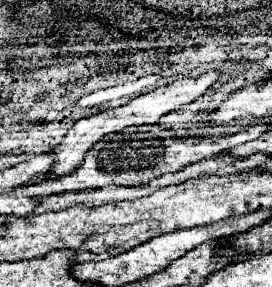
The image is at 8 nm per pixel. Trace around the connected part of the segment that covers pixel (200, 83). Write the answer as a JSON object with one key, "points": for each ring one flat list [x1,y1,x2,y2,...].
{"points":[[209,71,209,73,205,73,205,75,197,77,197,79,177,79,177,81,169,83,169,85,165,85,165,87,159,87,159,89,155,89,155,91,149,91,149,93,145,93,145,95,139,95,139,97,131,99,127,105,121,105,121,107,117,107,117,109,107,109,107,111,101,111,101,113,95,113,95,115,89,115,89,117,79,119,79,121,67,131,67,135,63,137,63,141,61,141,57,147,53,147,55,161,53,161,53,165,51,165,49,175,43,175,43,173,41,173,41,175,35,175,29,183,33,185,33,183,43,183,43,181,47,181,49,177,69,175,71,171,75,171,75,167,79,167,79,163,83,161,85,153,87,153,97,141,103,141,105,135,109,135,109,133,121,133,121,131,123,131,125,127,129,127,129,125,151,125,151,123,155,123,161,115,171,113,171,111,179,109,181,105,189,103,191,99,201,97,201,95,209,89,209,85,213,85,213,83,217,81,217,77,219,77,217,71]]}

